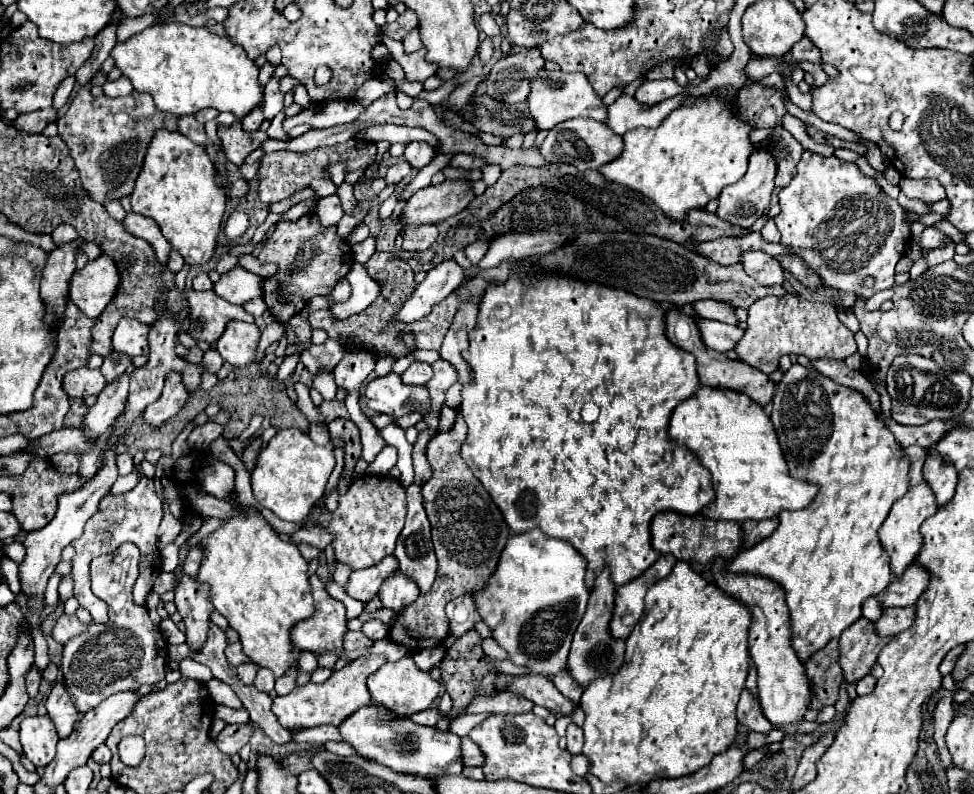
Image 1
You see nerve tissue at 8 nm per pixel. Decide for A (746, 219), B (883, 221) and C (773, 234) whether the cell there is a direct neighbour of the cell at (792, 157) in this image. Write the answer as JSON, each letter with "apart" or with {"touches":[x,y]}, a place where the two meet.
{"A":{"touches":[775,159]},"B":{"touches":[795,170]},"C":"apart"}

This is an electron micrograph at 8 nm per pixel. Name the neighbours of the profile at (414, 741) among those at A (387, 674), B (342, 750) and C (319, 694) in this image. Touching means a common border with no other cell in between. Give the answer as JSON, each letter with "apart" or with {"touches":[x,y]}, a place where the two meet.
{"A":{"touches":[389,711]},"B":{"touches":[351,746]},"C":{"touches":[352,713]}}

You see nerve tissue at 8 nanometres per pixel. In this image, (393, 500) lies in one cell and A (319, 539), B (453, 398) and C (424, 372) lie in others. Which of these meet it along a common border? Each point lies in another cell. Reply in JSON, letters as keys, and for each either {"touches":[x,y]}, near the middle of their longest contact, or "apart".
{"A":{"touches":[328,531]},"B":"apart","C":"apart"}

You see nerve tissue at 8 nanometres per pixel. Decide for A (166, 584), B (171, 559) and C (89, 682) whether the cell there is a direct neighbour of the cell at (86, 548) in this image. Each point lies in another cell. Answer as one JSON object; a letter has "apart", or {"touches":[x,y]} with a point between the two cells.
{"A":{"touches":[155,580]},"B":{"touches":[160,559]},"C":{"touches":[133,584]}}

